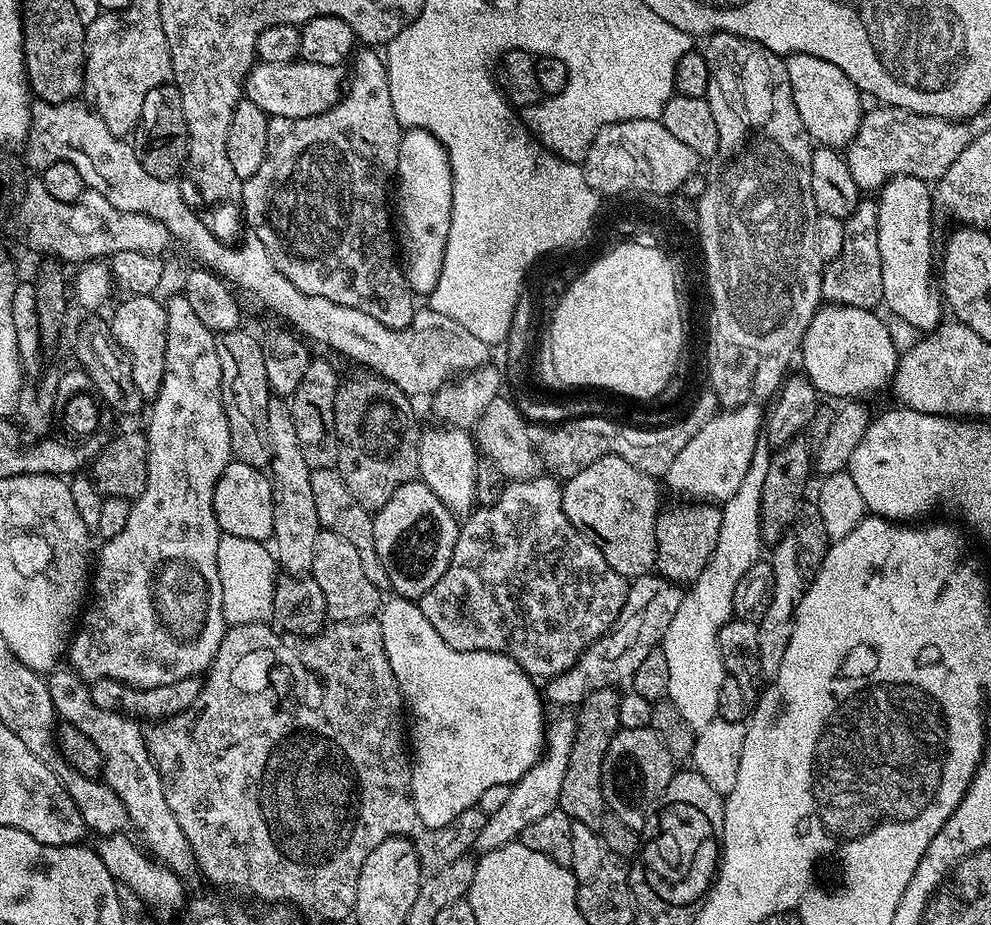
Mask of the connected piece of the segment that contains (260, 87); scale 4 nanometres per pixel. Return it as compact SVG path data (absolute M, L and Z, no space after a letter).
M297 59L296 64L292 63L279 60L253 63L252 69L244 79L243 95L270 118L281 116L301 120L330 111L338 99L337 69L311 64L302 59Z

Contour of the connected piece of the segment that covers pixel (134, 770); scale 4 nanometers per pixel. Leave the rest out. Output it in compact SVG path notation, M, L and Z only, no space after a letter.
M71 666L53 668L46 679L50 702L54 702L57 717L63 723L78 726L78 730L82 730L82 734L86 734L86 738L102 750L103 783L108 784L118 798L122 798L131 827L136 827L144 835L145 842L152 847L151 853L179 877L188 878L192 871L195 873L198 868L196 851L178 824L178 818L174 818L174 810L170 810L160 771L148 753L148 742L141 725L129 716L114 714L114 710L102 710L96 706L84 677L79 676Z

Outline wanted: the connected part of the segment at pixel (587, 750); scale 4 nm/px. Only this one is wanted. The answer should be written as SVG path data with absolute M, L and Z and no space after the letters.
M603 688L594 694L590 694L578 705L578 714L575 713L576 741L570 750L570 766L566 766L566 778L562 778L562 794L560 795L559 807L564 809L571 820L578 823L595 825L606 811L604 802L604 787L602 786L602 770L606 750L614 738L614 734L621 729L618 718L618 706L620 705L621 693L616 688Z

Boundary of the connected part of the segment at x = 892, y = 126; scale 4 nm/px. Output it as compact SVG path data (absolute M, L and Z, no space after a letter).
M875 107L861 115L858 134L846 149L850 174L854 174L854 182L864 194L875 193L895 181L895 176L925 182L942 179L974 137L972 132L968 133L969 125L964 122L949 122L937 116L919 116L909 108Z

